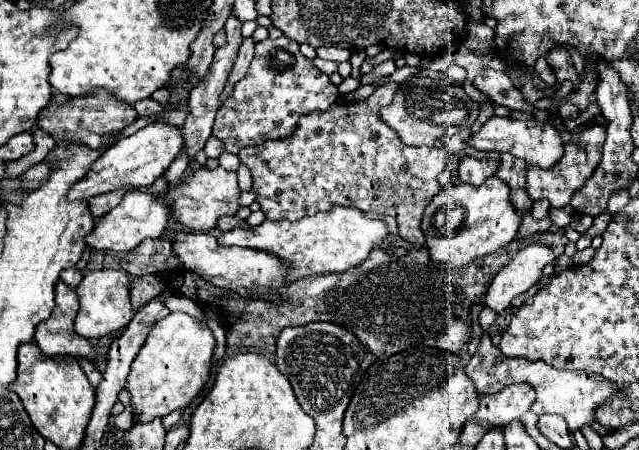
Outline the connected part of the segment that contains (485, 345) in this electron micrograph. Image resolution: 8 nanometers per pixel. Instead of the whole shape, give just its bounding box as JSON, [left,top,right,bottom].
[464,305,620,431]

